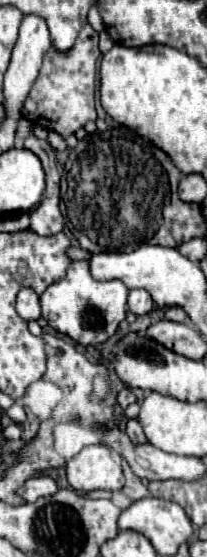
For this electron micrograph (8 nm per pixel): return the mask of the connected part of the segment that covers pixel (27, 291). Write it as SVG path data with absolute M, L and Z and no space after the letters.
M21 288L17 294L17 314L25 320L37 320L41 316L39 296L33 288Z

